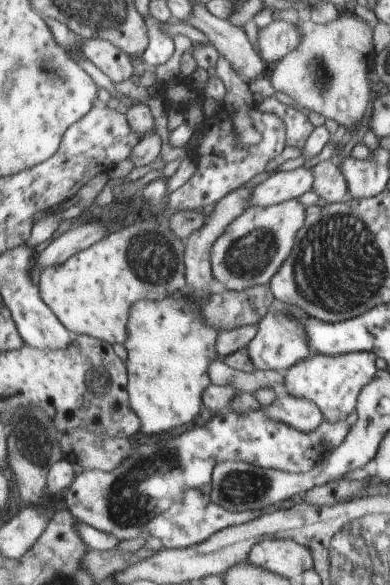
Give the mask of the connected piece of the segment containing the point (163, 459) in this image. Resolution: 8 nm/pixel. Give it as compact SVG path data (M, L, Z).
M229 405L226 409L218 412L209 422L203 426L194 426L190 430L178 434L178 436L160 438L158 444L140 444L132 451L120 466L114 470L91 469L76 475L68 490L62 492L64 504L68 507L73 516L80 522L114 534L118 540L134 540L138 536L149 538L154 536L162 540L164 549L180 549L204 542L215 532L223 528L239 525L274 510L262 508L262 510L250 510L244 512L228 512L221 505L212 501L210 495L213 490L213 471L218 463L228 461L242 462L258 465L260 468L270 470L281 470L297 472L308 472L318 464L324 456L328 456L334 448L340 448L348 438L351 426L346 421L322 422L316 431L300 432L296 428L290 428L288 424L282 424L278 420L270 420L270 416L261 405L256 410L248 412L234 412Z

